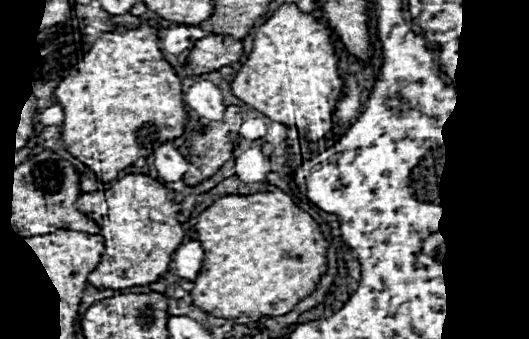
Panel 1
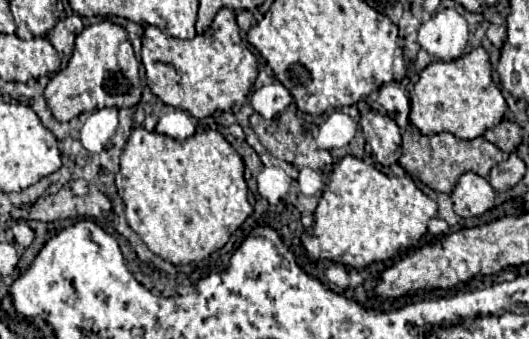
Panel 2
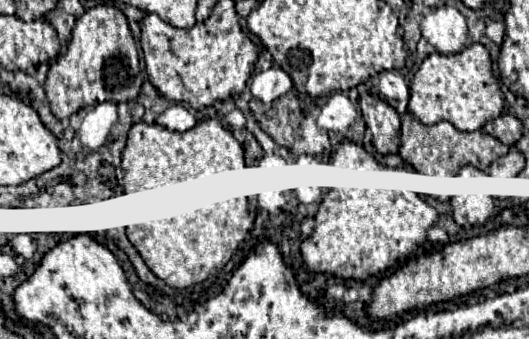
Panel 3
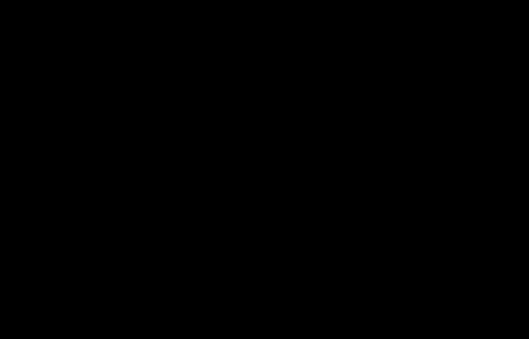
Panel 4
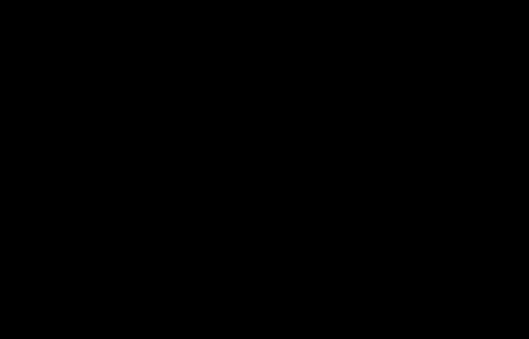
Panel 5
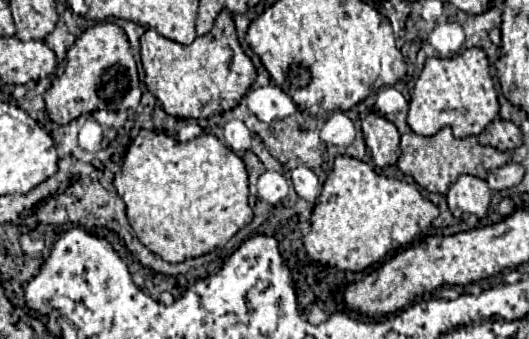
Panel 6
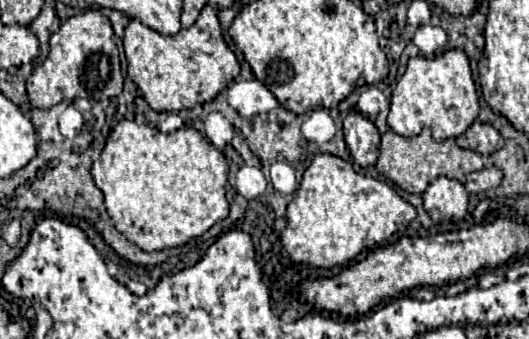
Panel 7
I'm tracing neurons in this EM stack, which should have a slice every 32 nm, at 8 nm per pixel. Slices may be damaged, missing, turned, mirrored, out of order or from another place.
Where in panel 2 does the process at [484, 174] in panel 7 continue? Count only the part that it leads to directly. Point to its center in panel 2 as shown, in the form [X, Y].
[507, 176]

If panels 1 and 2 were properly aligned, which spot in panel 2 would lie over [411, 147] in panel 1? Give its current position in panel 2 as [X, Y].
[301, 338]

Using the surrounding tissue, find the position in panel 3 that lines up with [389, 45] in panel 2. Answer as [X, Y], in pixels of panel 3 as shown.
[389, 33]

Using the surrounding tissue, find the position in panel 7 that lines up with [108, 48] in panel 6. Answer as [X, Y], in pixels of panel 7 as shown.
[92, 36]

